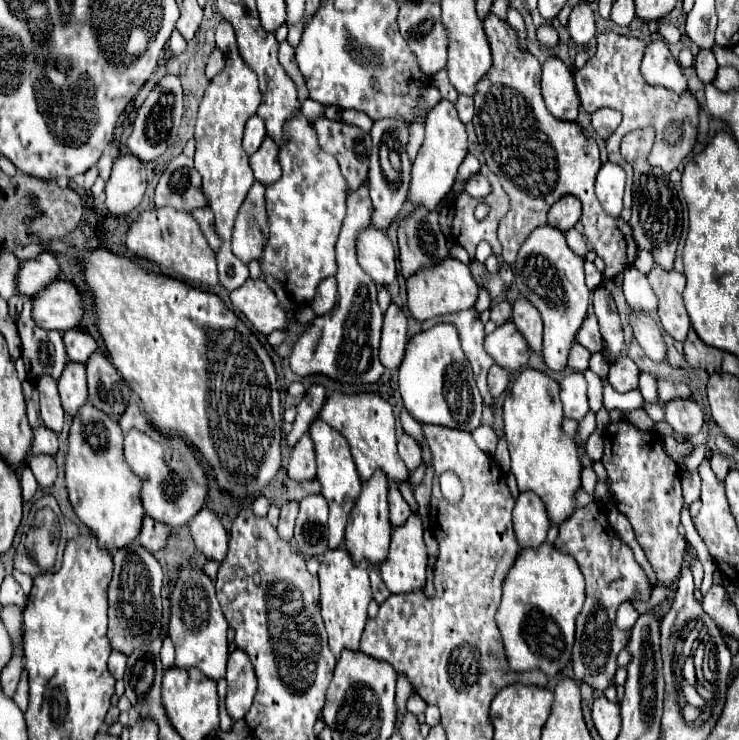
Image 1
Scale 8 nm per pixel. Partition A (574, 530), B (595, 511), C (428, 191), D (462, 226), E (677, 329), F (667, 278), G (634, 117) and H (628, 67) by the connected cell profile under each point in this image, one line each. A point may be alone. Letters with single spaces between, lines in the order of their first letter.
A B
C
D
E F
G H

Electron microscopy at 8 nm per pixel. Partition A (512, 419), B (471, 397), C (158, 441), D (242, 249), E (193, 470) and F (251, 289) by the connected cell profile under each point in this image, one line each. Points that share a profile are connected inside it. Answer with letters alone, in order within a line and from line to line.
A
B
C E
D
F

